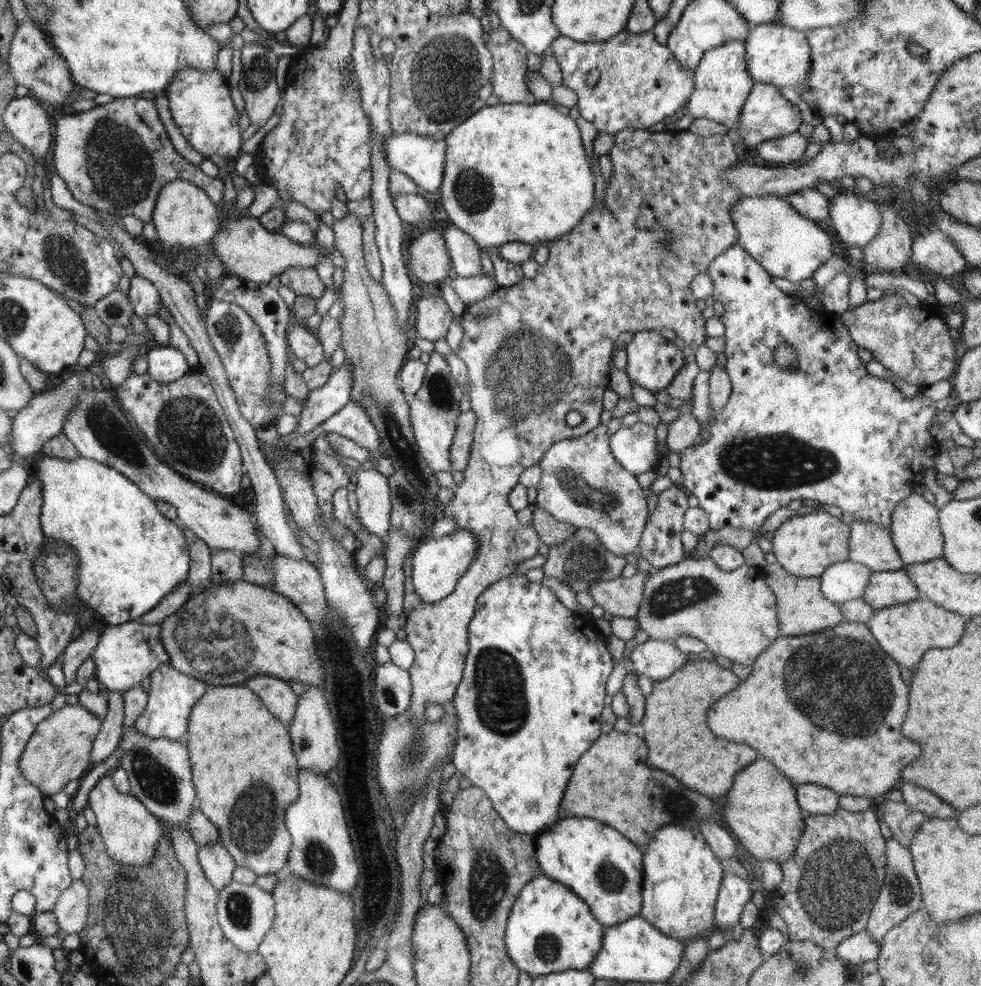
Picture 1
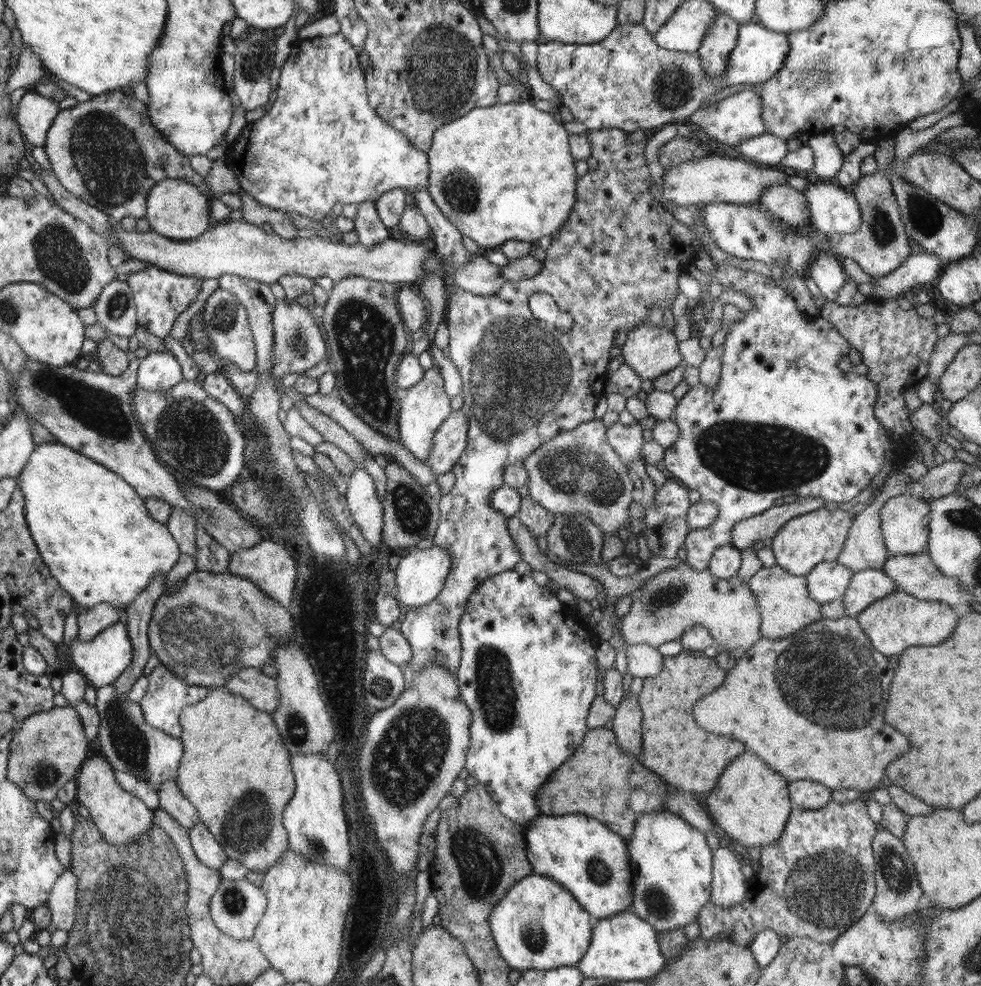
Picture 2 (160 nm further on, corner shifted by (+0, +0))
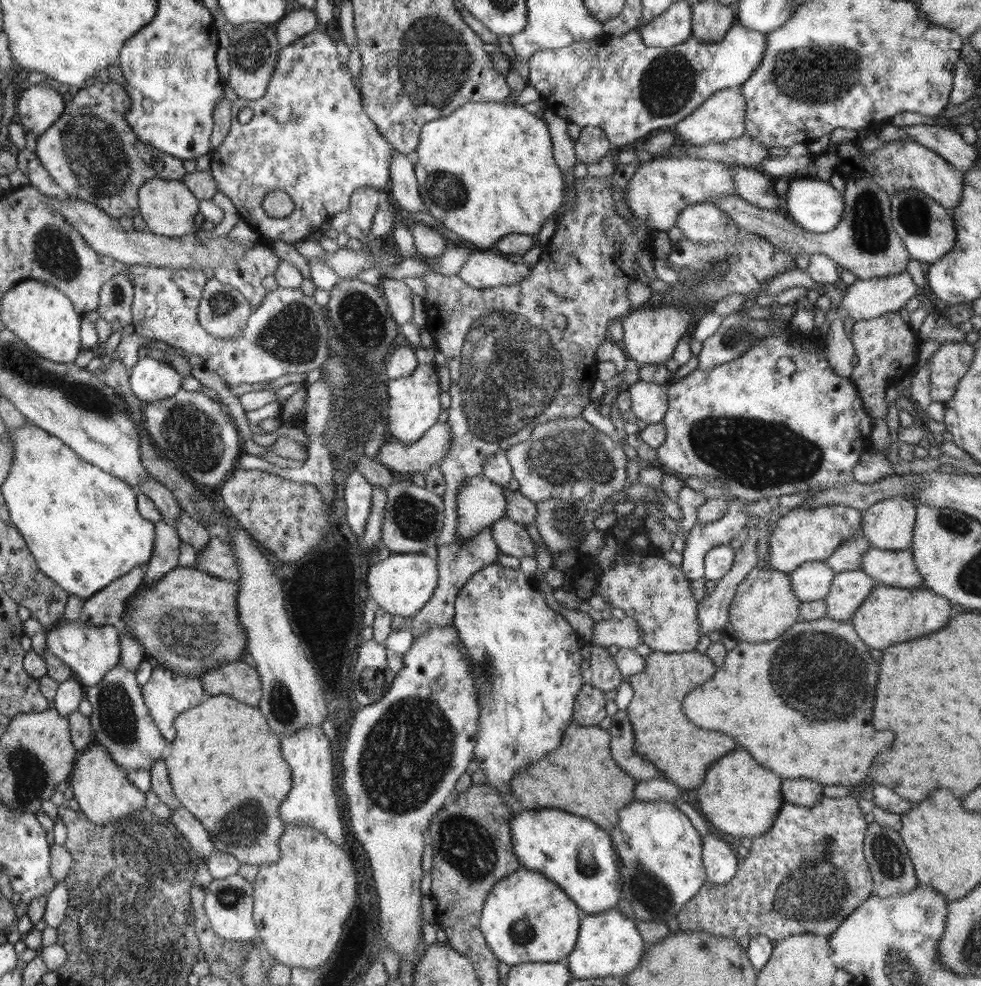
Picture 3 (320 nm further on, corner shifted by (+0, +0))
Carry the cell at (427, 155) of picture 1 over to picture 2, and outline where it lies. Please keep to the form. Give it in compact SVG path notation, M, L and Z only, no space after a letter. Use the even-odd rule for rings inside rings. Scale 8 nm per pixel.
M344 36L314 37L311 39L297 38L291 44L291 51L280 69L280 79L277 87L277 98L274 100L270 110L267 110L260 119L247 122L238 137L229 145L224 159L232 170L238 184L246 193L260 205L274 208L288 216L300 215L308 217L312 221L322 221L331 214L332 207L336 203L359 205L362 202L375 203L380 196L389 190L400 188L409 192L424 192L428 190L429 164L427 151L416 150L410 139L402 132L388 126L369 105L367 88L365 87L365 73L358 61L358 51L350 44Z

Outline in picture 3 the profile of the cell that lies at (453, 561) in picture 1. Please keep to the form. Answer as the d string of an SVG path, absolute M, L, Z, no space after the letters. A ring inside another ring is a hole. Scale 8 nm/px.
M393 553L374 563L366 578L368 598L394 616L414 616L430 600L438 580L437 559L422 553Z

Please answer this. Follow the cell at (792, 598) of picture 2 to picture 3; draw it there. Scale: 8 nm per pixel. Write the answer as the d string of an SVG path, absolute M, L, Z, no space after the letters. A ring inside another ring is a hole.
M754 567L738 585L729 606L729 621L739 642L768 642L780 636L799 620L800 600L790 584L788 573Z

